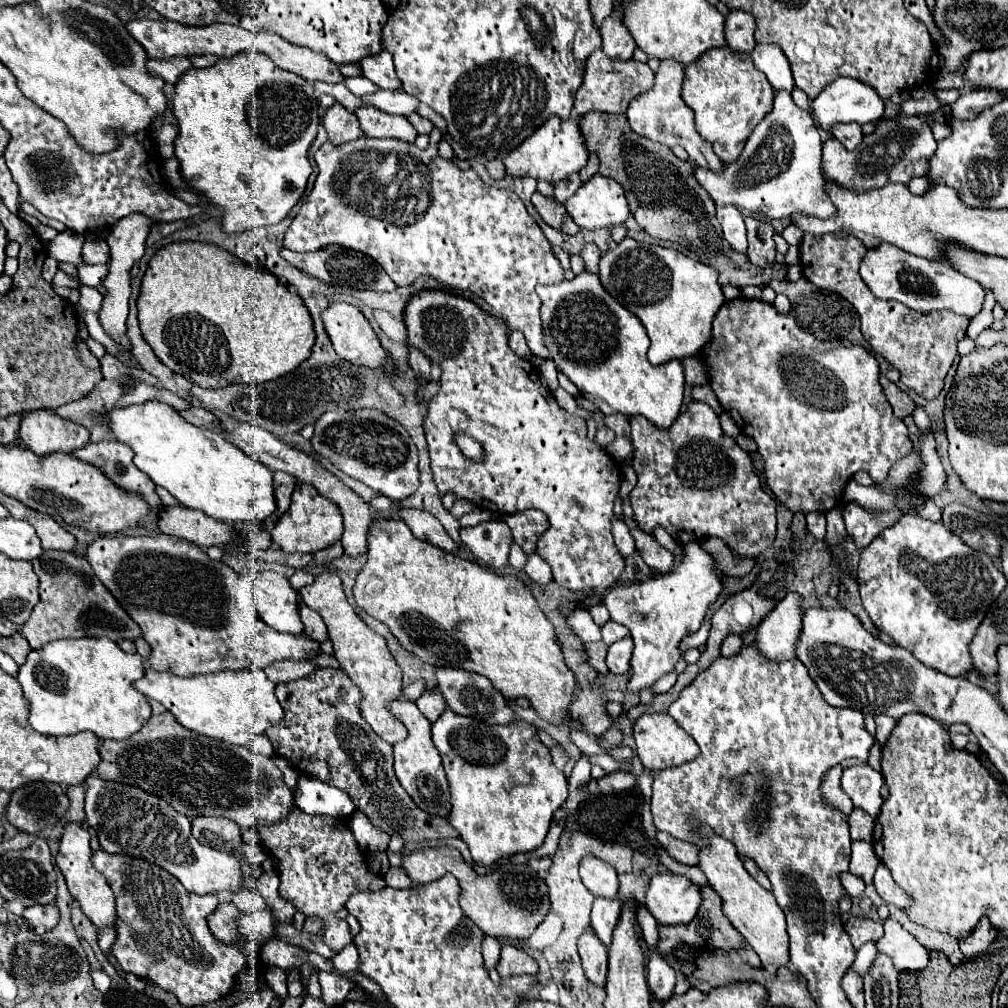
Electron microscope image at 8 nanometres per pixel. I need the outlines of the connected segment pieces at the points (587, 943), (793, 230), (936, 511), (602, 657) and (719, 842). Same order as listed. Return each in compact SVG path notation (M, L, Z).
M592 927L584 931L578 939L578 953L582 959L582 967L586 977L602 987L606 983L606 967L608 967L608 949L604 949L604 943L592 935Z
M788 225L782 233L780 233L786 241L788 241L788 245L794 245L794 247L798 247L800 245L800 241L802 241L802 231L798 229L798 227L794 227L794 225Z
M930 499L928 503L924 503L924 507L920 509L920 513L918 513L922 519L928 519L928 521L940 521L942 519L942 511L940 511L940 507Z
M588 643L586 645L586 661L600 673L600 675L606 675L608 673L608 667L606 667L606 651L608 651L608 645L606 643Z
M708 831L706 835L708 835L708 849L700 851L700 869L706 873L710 887L724 899L724 915L742 933L746 943L760 955L764 969L768 973L776 973L790 961L786 919L780 905L776 903L770 891L760 887L760 883L756 883L748 875L748 871L742 865L742 859L736 855L736 847L730 841L712 835L712 831Z

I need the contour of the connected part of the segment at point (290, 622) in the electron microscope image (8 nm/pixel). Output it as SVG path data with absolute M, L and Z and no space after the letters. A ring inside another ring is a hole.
M262 571L254 581L254 605L272 629L302 635L300 623L300 593L290 585L288 577L276 571Z

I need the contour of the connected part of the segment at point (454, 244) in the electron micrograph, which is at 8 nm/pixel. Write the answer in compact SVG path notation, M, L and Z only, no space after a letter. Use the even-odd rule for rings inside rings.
M434 129L430 147L424 151L414 143L410 145L398 139L360 137L342 147L324 143L316 151L316 165L320 173L314 189L284 233L284 247L306 253L328 245L340 245L378 261L390 279L400 287L412 285L420 275L430 275L452 291L472 291L490 305L492 315L502 319L508 329L524 333L532 355L548 359L550 353L544 345L540 321L540 297L534 289L536 285L562 281L562 267L520 197L510 189L498 189L484 183L472 169L462 171L456 163L442 159L438 155L440 139L440 131ZM366 149L396 153L398 157L408 159L408 165L414 163L414 193L406 197L416 199L418 207L426 201L428 167L428 207L420 213L368 215L350 205L346 193L338 193L334 187L334 175L340 171L346 155Z

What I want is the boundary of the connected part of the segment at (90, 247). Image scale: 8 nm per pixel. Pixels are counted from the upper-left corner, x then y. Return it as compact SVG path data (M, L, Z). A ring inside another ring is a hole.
M86 240L82 248L82 257L86 263L100 263L108 261L108 245L103 240Z

